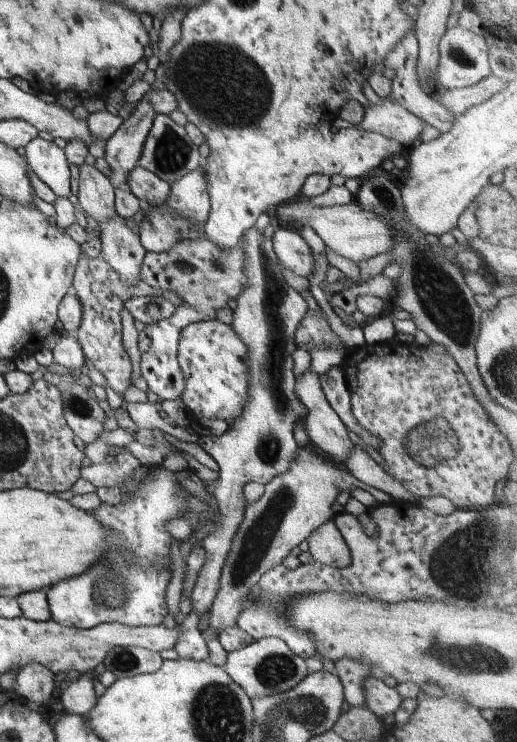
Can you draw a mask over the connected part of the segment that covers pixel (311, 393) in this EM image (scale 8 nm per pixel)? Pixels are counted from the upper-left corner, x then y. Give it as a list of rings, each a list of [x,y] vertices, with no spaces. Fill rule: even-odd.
[[[310,369],[304,372],[303,376],[295,380],[295,392],[300,403],[306,408],[303,419],[306,433],[310,437],[310,446],[321,452],[326,458],[330,458],[332,462],[344,465],[354,445],[350,441],[346,426],[327,402],[319,384],[319,376],[312,373]]]

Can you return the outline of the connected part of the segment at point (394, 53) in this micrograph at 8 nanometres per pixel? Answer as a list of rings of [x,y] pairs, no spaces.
[[[413,27],[398,44],[392,46],[392,50],[385,56],[384,63],[392,68],[395,75],[392,82],[392,96],[396,103],[400,104],[402,108],[408,110],[412,114],[415,114],[418,118],[425,120],[428,124],[442,130],[442,132],[450,132],[452,130],[452,120],[446,112],[446,108],[442,108],[442,118],[440,118],[440,108],[438,104],[432,100],[432,95],[424,93],[420,88],[420,82],[418,82],[418,76],[416,76],[415,63],[418,62],[419,56],[419,42],[416,38],[415,28]]]

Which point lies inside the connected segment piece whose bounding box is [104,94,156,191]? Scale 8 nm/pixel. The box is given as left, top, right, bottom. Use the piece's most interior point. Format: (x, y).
(123, 150)

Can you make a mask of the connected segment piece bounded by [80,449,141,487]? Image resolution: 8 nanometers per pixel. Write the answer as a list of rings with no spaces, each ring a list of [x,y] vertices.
[[[123,449],[116,456],[116,463],[92,463],[91,466],[83,467],[80,478],[87,480],[95,487],[111,487],[126,484],[126,478],[140,466],[140,462],[127,450]]]

